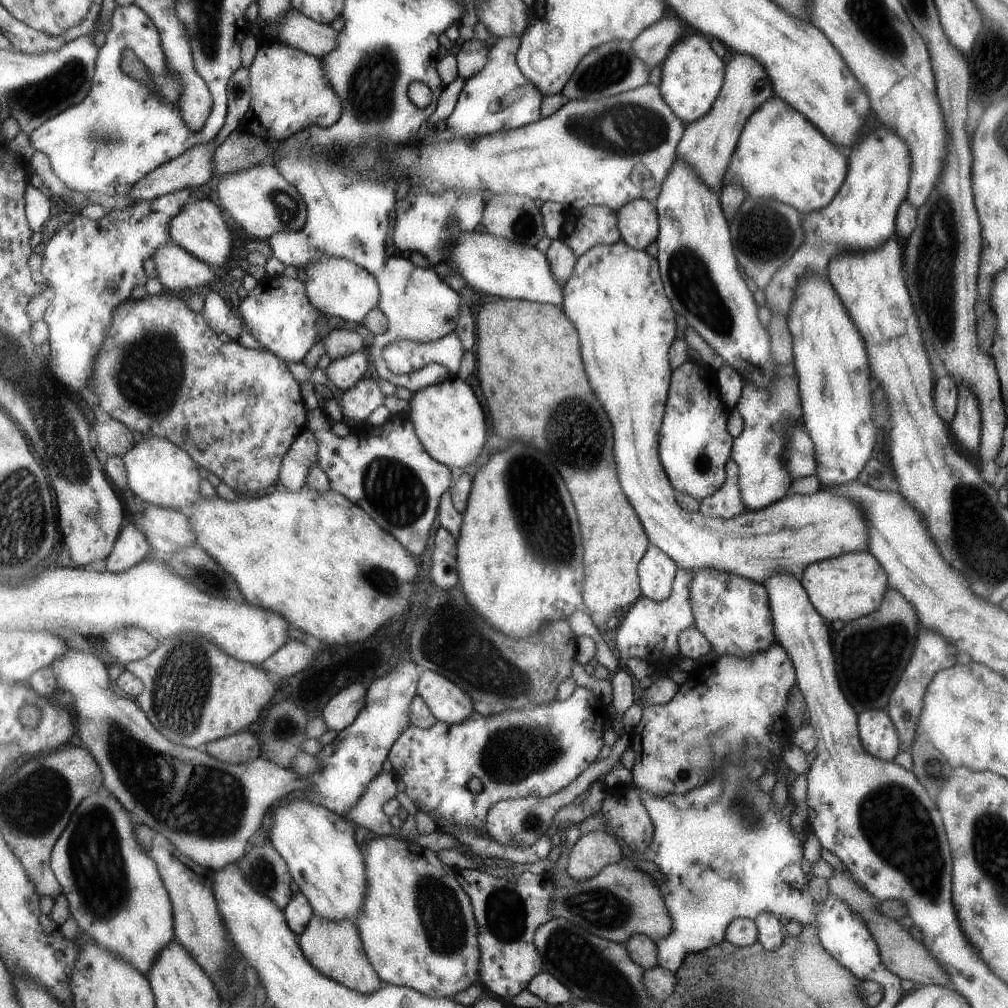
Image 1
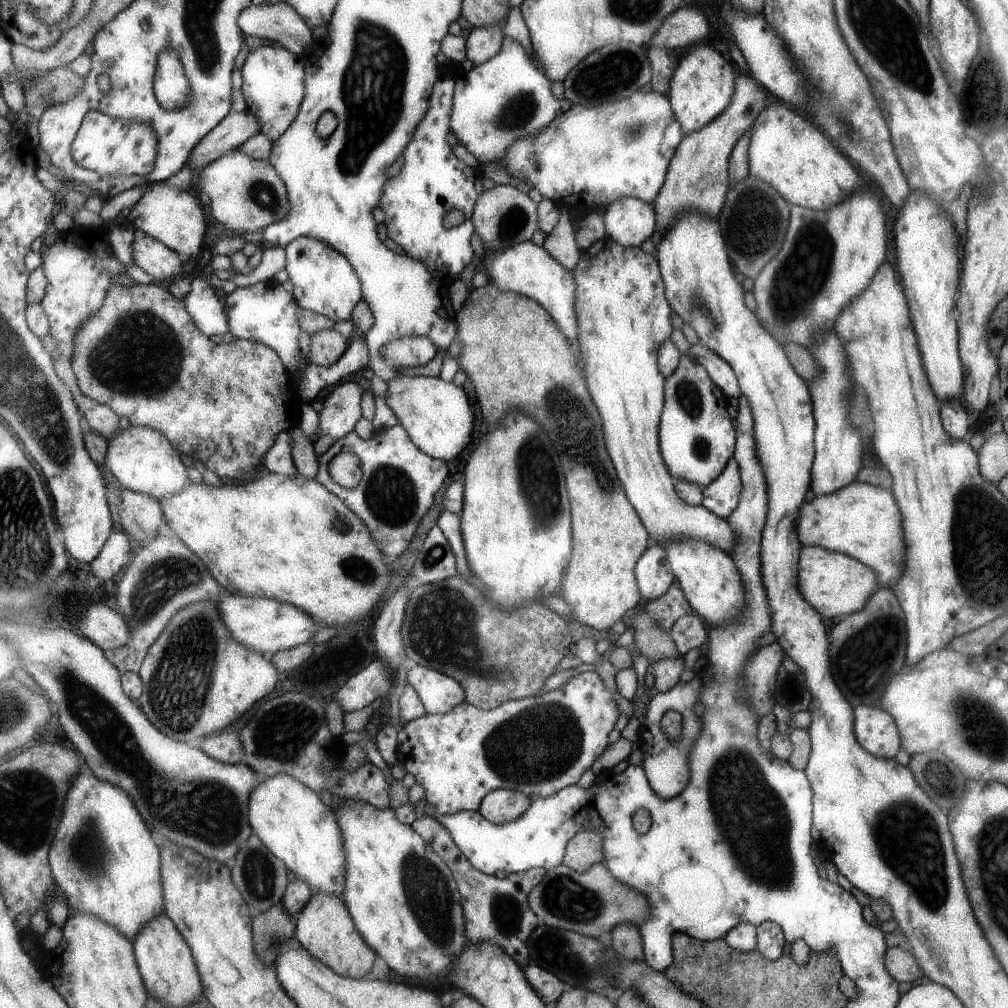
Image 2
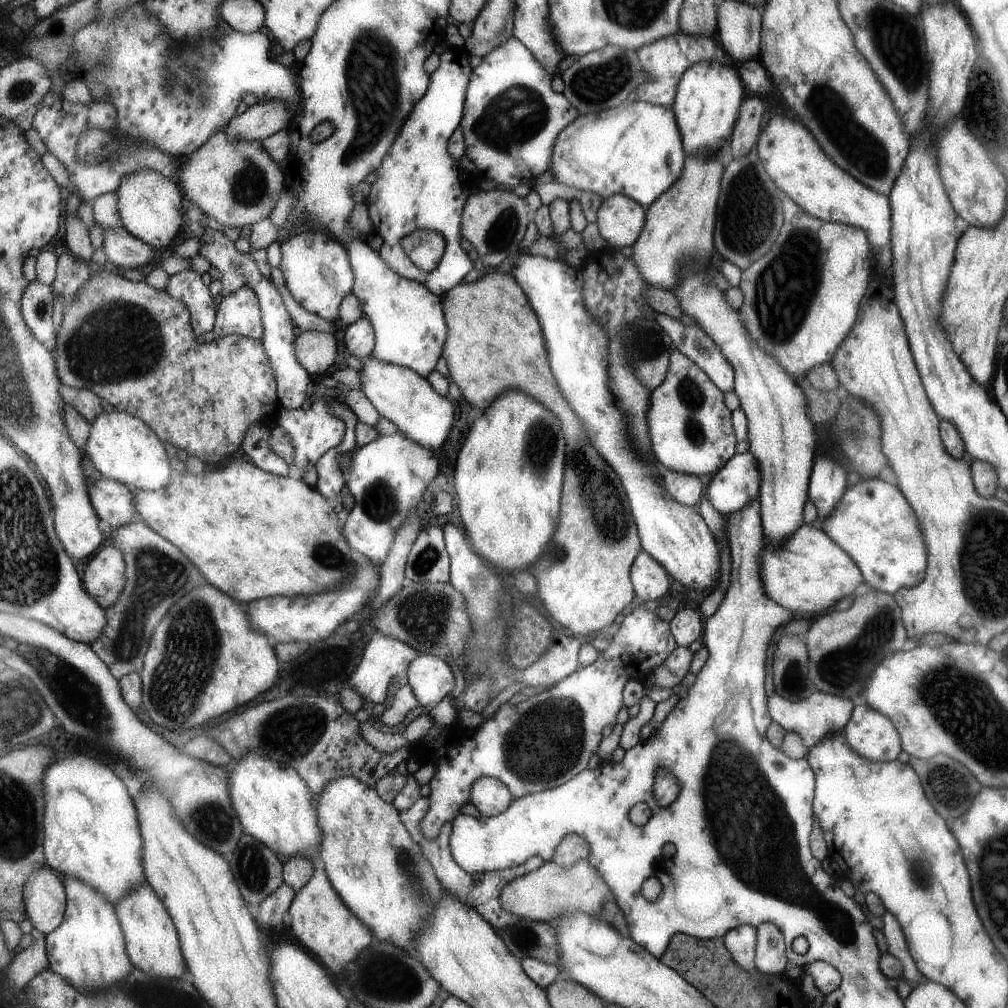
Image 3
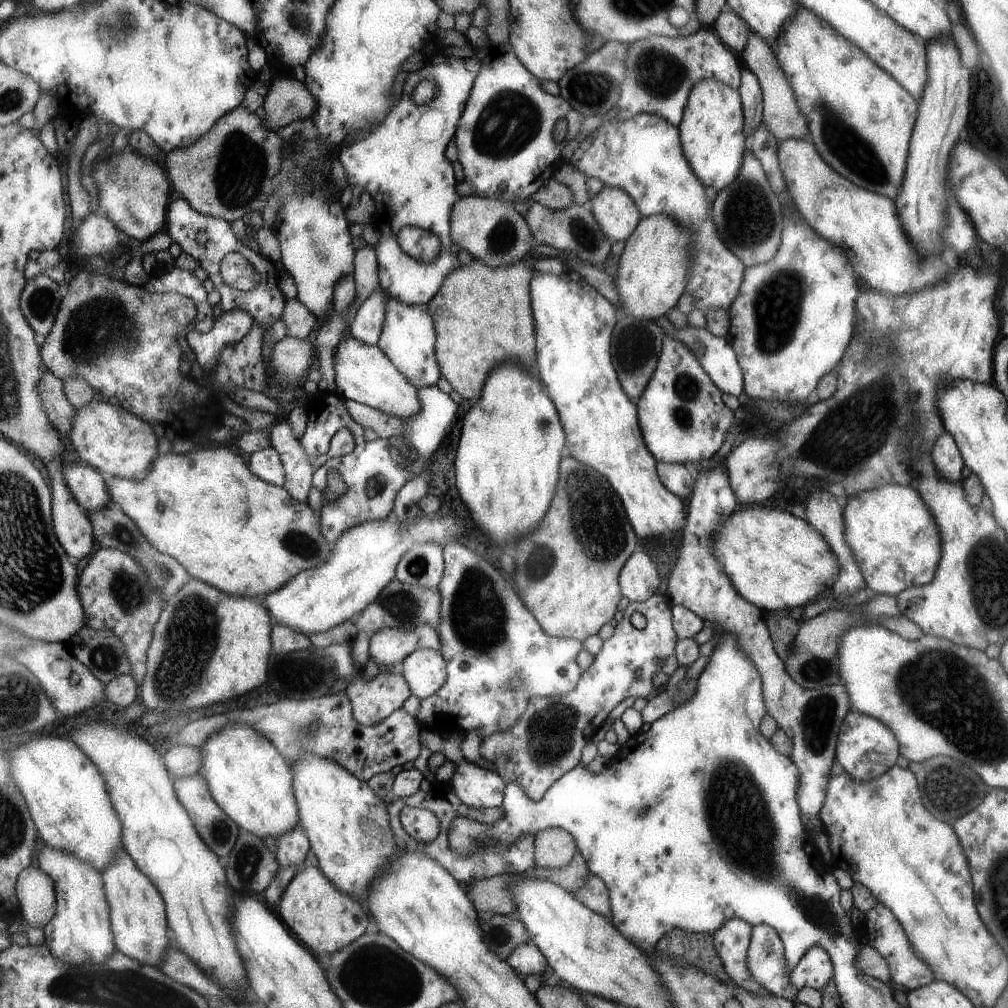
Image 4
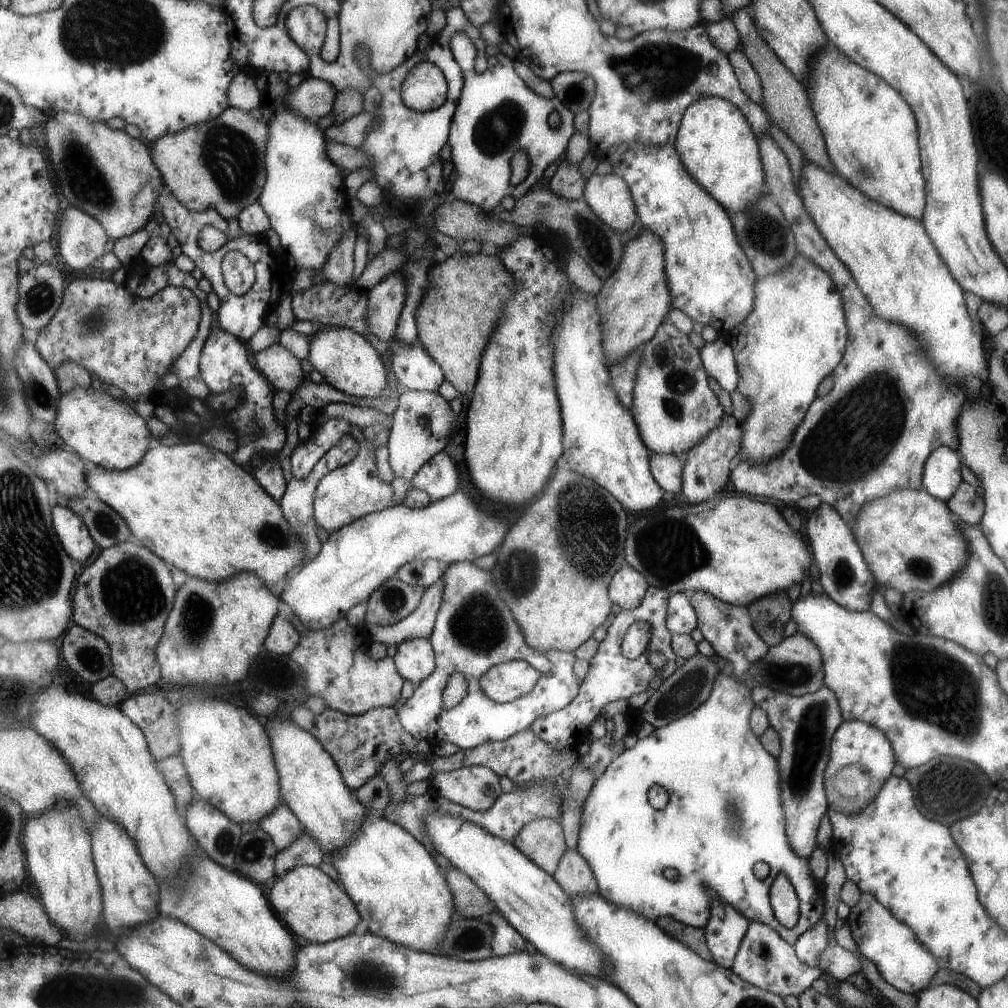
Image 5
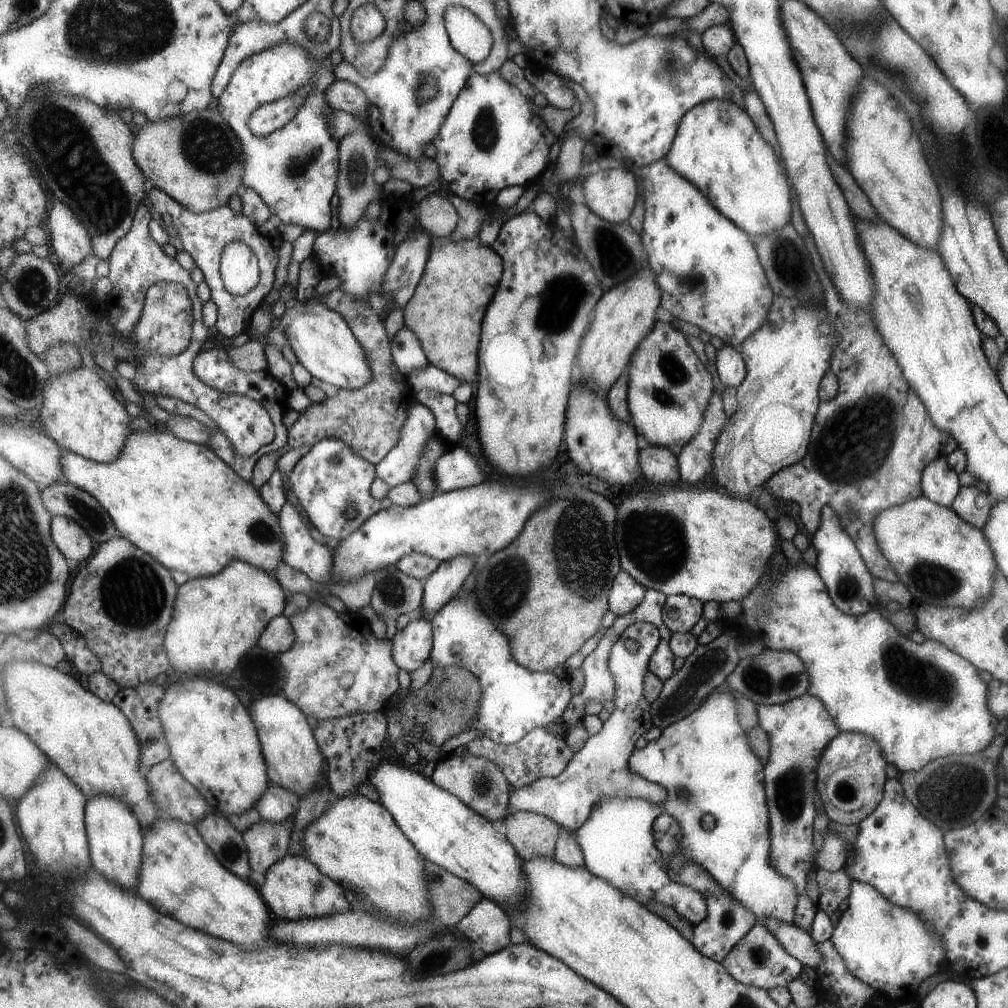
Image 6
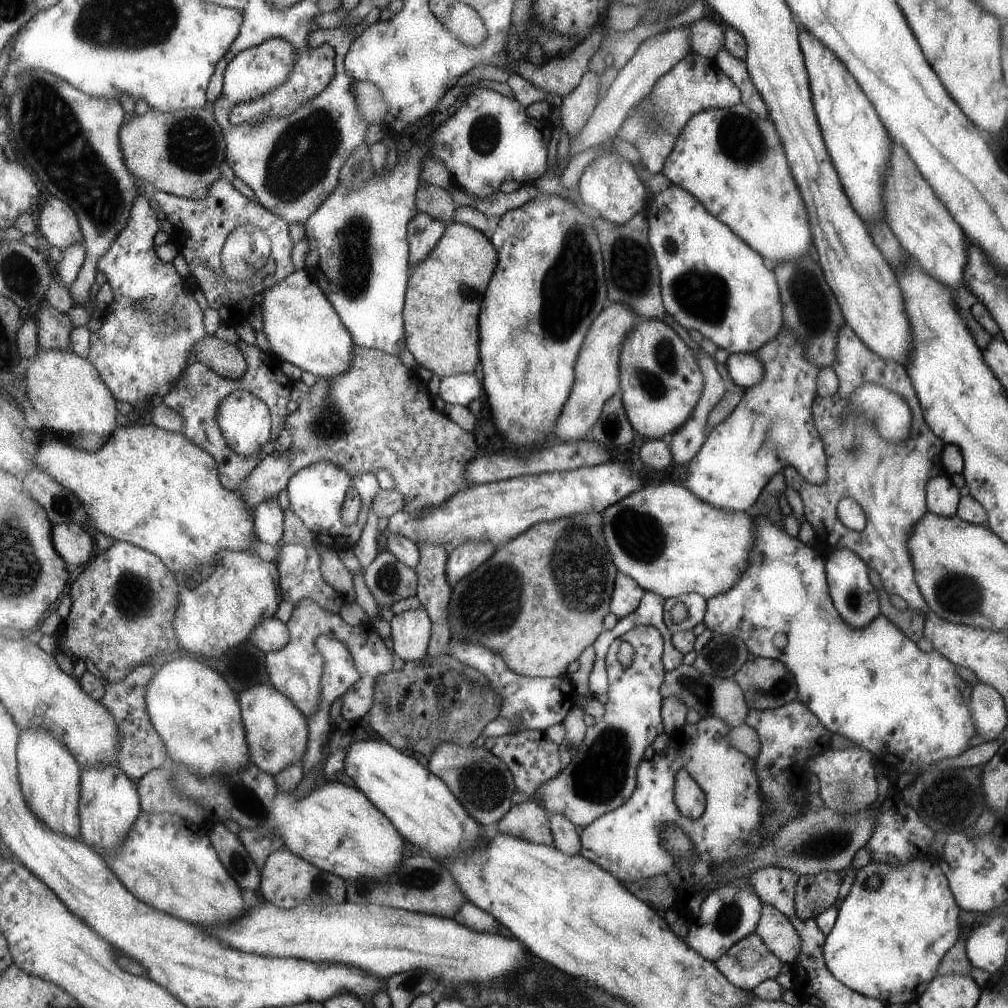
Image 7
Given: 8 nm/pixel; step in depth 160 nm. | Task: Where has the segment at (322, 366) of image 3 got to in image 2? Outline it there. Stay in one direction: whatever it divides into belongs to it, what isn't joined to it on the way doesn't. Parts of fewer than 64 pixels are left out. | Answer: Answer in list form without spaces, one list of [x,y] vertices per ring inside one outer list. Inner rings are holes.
[[[324,329],[311,336],[310,362],[333,366],[349,348],[351,341],[335,329]]]

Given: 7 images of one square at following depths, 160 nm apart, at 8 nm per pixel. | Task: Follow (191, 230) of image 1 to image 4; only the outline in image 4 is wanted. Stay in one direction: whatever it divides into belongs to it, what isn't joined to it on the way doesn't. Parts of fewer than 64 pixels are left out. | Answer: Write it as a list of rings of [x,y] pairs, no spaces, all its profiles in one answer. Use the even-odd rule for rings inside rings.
[[[127,146],[120,155],[117,172],[109,172],[105,164],[99,164],[95,180],[98,196],[101,196],[98,198],[99,211],[109,217],[121,232],[142,242],[157,232],[167,231],[172,184],[169,184],[167,170],[153,158]]]

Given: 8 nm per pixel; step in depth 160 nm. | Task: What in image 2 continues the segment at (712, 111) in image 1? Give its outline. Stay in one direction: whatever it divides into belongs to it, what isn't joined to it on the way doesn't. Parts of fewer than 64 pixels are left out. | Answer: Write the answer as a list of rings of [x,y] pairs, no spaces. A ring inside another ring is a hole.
[[[739,70],[735,75],[735,90],[730,104],[699,130],[688,132],[678,142],[674,156],[671,157],[669,172],[653,207],[656,216],[656,229],[651,240],[659,240],[667,225],[683,211],[693,209],[698,213],[715,217],[719,212],[725,192],[729,188],[729,158],[734,146],[753,124],[759,111],[765,106],[765,87],[749,74]]]

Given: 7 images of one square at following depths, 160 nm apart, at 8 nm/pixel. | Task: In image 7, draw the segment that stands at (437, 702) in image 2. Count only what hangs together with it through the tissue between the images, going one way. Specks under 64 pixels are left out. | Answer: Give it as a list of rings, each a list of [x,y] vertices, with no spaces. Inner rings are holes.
[[[424,607],[395,615],[391,621],[393,650],[403,661],[421,661],[431,640],[431,618]]]

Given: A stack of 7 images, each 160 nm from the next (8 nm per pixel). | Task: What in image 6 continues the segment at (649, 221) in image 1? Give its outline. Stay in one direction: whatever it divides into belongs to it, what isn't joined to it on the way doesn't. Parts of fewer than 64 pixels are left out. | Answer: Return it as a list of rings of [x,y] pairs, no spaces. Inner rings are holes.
[[[627,168],[593,169],[583,182],[588,207],[612,223],[627,223],[637,200],[633,173]]]

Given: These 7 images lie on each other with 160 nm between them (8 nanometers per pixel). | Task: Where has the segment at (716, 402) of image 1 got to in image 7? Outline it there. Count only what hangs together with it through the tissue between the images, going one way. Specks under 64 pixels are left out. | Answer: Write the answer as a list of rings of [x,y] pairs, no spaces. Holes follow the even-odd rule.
[[[657,319],[635,323],[622,348],[623,402],[631,426],[641,436],[659,439],[673,434],[693,414],[704,386],[704,376],[693,352],[683,340]]]

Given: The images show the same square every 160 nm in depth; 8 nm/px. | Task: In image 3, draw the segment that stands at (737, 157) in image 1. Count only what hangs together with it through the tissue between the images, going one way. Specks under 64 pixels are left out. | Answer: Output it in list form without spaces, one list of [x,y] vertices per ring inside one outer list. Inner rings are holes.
[[[775,114],[761,125],[755,148],[765,172],[784,196],[789,197],[813,218],[861,227],[868,238],[871,232],[871,242],[875,242],[873,268],[879,270],[879,266],[889,266],[889,262],[893,261],[893,254],[889,244],[890,205],[886,196],[847,174],[847,171],[824,153],[819,142],[801,122],[797,123],[785,116]]]

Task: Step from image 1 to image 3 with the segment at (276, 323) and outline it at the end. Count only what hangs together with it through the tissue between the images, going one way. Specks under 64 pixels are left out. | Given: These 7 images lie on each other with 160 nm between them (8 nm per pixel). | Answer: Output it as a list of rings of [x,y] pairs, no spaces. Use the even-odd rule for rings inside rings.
[[[249,286],[223,297],[217,309],[214,339],[227,334],[241,334],[252,339],[265,339],[262,308],[257,293]]]

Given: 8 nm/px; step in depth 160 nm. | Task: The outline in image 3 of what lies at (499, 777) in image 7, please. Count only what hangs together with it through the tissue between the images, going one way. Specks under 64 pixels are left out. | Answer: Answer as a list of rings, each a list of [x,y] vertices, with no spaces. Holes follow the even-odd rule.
[[[483,777],[474,784],[472,803],[485,817],[500,815],[506,811],[516,797],[511,789],[499,779]]]

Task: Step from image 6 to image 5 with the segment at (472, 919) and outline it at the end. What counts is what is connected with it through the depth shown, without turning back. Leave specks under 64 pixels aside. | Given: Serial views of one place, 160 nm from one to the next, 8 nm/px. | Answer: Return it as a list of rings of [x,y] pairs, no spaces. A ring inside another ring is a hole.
[[[499,911],[487,916],[494,926],[494,954],[497,957],[519,954],[527,950],[525,937]]]

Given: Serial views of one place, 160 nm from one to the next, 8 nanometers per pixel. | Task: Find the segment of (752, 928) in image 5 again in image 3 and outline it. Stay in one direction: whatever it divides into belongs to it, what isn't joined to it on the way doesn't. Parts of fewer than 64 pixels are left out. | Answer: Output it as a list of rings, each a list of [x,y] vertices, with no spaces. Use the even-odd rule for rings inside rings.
[[[757,923],[755,930],[754,967],[764,975],[783,974],[786,951],[781,931],[771,923]]]

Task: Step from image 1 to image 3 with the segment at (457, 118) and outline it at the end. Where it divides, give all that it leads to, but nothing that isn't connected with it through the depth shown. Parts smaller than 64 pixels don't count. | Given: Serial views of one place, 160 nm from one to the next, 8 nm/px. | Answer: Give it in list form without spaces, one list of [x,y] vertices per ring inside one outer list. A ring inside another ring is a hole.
[[[515,36],[484,56],[481,64],[474,68],[467,87],[461,127],[465,138],[465,154],[475,164],[478,174],[485,174],[497,184],[510,187],[517,184],[531,186],[535,176],[548,170],[559,133],[581,115],[564,92],[557,93],[551,88],[551,82],[553,77],[538,61],[535,53]]]

